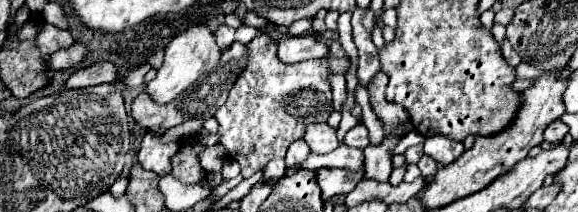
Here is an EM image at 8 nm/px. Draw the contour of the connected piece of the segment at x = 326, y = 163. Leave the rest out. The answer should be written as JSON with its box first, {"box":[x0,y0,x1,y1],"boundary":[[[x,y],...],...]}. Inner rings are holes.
{"box":[305,144,363,170],"boundary":[[[341,144],[337,150],[329,154],[309,154],[305,168],[319,170],[319,168],[347,168],[347,170],[359,170],[363,168],[363,150],[349,148]]]}

